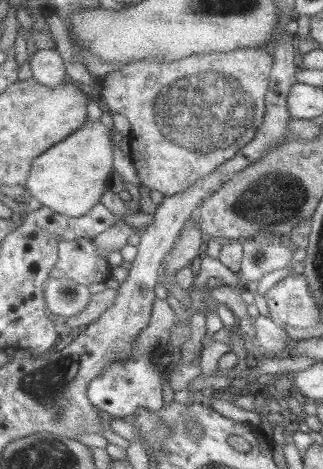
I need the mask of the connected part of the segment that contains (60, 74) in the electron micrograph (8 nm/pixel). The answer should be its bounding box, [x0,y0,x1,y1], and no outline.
[29,47,70,87]

